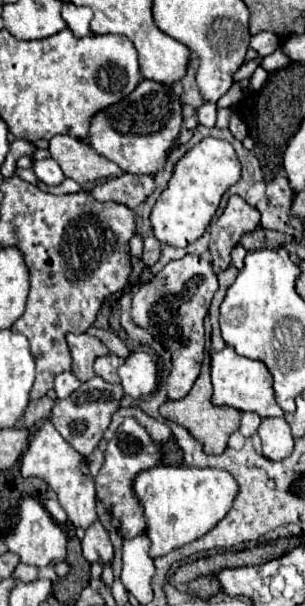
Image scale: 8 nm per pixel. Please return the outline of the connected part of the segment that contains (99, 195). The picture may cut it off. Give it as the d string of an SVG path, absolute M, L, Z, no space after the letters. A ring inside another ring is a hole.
M124 173L122 177L114 177L114 179L108 179L104 183L94 185L88 193L100 203L114 201L114 203L122 203L122 205L134 209L152 191L154 191L154 181L150 175L128 175L128 173Z

